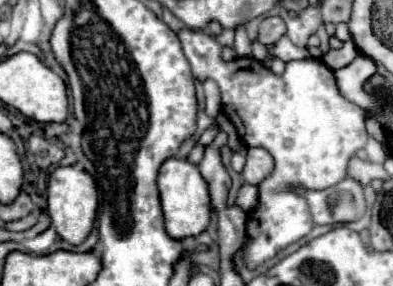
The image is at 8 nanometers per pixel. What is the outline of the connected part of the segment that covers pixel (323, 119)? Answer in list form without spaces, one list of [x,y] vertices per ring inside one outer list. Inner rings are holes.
[[[183,29],[179,33],[179,41],[183,45],[183,53],[191,63],[193,75],[203,79],[217,81],[221,89],[221,105],[223,113],[233,121],[241,141],[247,147],[265,147],[275,159],[275,171],[259,183],[259,205],[251,213],[247,213],[247,243],[241,249],[247,267],[257,267],[267,259],[275,257],[287,245],[299,241],[313,229],[313,219],[309,215],[307,201],[295,193],[291,193],[293,185],[303,185],[307,189],[327,189],[337,185],[347,175],[349,157],[363,149],[367,143],[365,131],[365,111],[355,103],[347,101],[337,85],[333,71],[319,59],[303,59],[303,61],[289,61],[283,75],[273,75],[261,61],[257,59],[233,59],[229,63],[221,61],[221,45],[217,39],[203,31]]]

